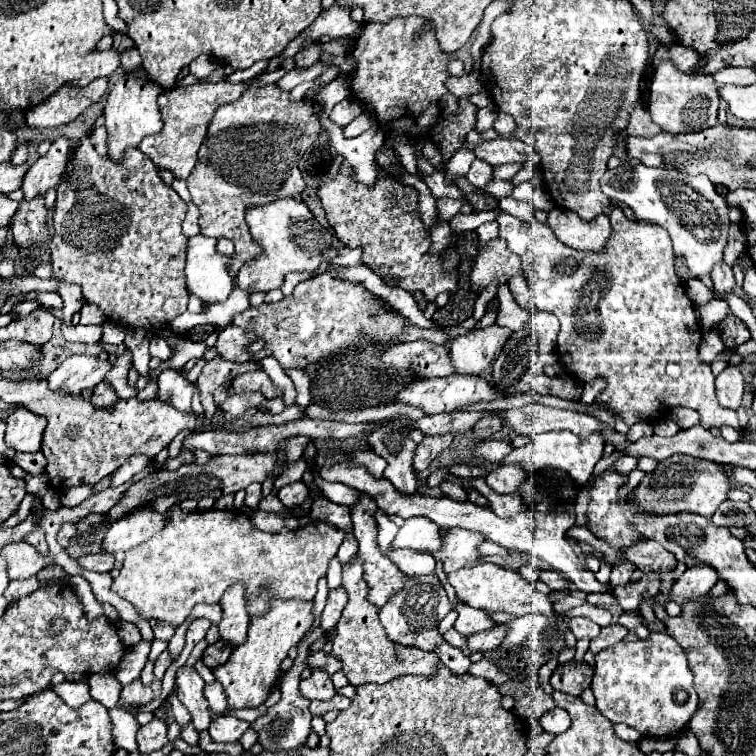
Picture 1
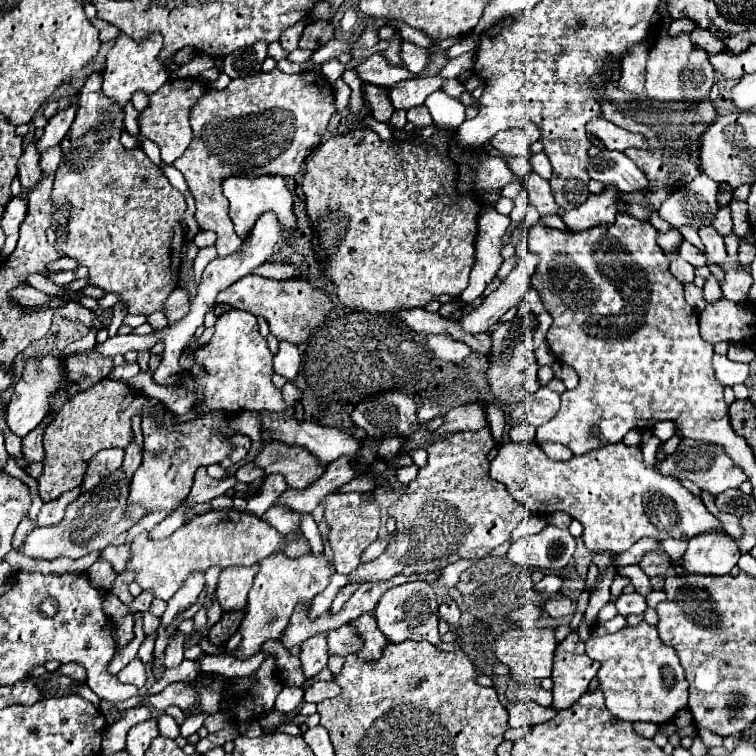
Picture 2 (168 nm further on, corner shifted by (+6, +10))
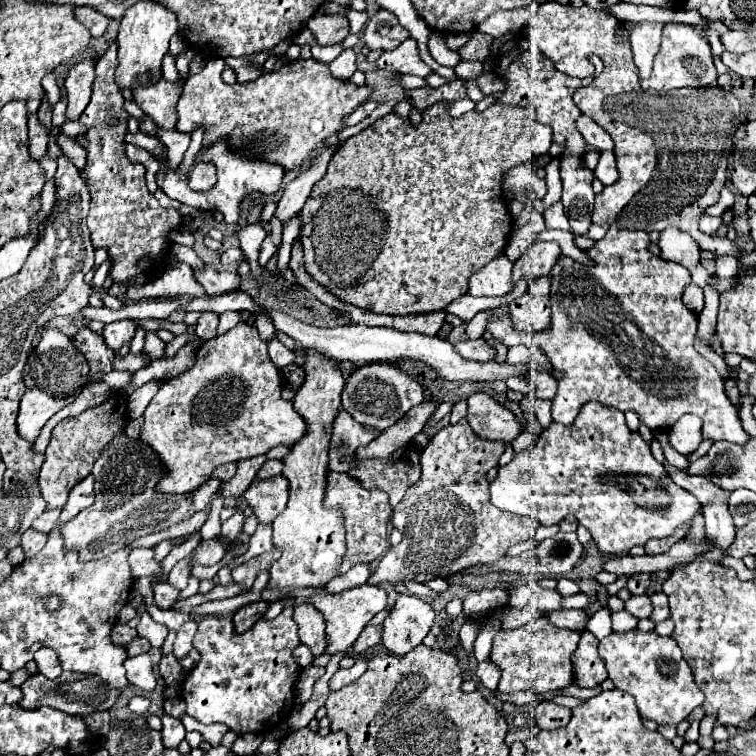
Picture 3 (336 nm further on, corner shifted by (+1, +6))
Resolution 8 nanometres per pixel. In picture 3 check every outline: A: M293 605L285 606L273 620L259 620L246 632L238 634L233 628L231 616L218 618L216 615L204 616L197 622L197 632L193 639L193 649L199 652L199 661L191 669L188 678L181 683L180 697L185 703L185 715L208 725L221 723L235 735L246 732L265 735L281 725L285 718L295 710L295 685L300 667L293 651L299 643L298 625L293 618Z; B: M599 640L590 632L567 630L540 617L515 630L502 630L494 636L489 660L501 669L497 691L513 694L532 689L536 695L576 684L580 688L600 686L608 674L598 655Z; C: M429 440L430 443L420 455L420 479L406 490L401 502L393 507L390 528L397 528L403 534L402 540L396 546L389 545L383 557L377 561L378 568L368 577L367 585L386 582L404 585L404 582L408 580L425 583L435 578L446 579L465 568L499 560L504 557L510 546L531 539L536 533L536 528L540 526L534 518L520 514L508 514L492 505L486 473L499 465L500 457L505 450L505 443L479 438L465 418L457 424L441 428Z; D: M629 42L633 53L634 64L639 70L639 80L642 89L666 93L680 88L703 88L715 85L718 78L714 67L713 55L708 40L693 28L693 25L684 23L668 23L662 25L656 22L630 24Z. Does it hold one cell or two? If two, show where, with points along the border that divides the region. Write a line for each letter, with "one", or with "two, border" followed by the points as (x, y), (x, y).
A: one
B: two, border (581, 633), (578, 645), (570, 657), (573, 683)
C: one
D: two, border (663, 25), (658, 50), (653, 58), (650, 74), (648, 77), (640, 80)

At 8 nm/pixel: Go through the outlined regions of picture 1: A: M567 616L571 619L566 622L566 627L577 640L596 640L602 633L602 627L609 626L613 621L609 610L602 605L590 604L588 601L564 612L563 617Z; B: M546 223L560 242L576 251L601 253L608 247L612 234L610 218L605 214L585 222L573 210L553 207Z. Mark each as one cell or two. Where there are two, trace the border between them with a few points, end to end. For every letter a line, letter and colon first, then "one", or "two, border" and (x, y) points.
A: two, border (571, 617), (588, 617), (601, 627)
B: one

